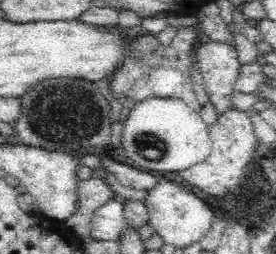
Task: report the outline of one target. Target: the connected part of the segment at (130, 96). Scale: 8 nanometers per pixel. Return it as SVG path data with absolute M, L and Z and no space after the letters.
M189 26L177 30L175 37L168 45L160 44L156 35L143 32L133 40L133 47L138 50L138 57L128 57L120 69L110 78L109 89L113 97L132 109L138 102L148 98L178 98L190 109L200 112L192 80L190 80L191 55L197 47L198 27Z

